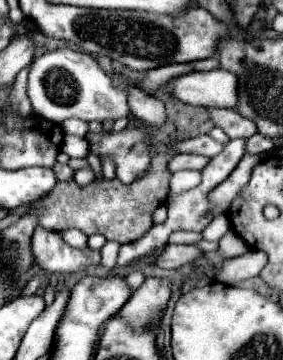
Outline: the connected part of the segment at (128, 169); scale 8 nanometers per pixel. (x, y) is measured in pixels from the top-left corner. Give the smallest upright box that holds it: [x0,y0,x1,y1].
[86,127,152,183]

